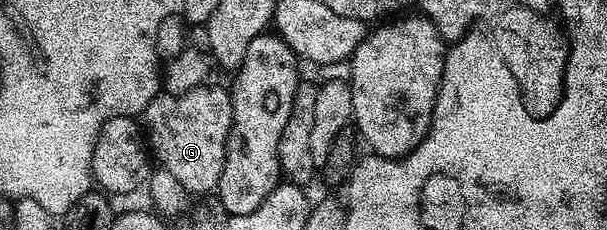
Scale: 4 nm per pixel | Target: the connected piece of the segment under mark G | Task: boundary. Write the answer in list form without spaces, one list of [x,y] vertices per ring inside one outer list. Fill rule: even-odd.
[[[210,83],[202,84],[180,96],[160,94],[141,114],[145,139],[158,167],[171,174],[188,194],[214,193],[221,182],[221,172],[225,170],[233,102],[226,87],[211,87]]]

